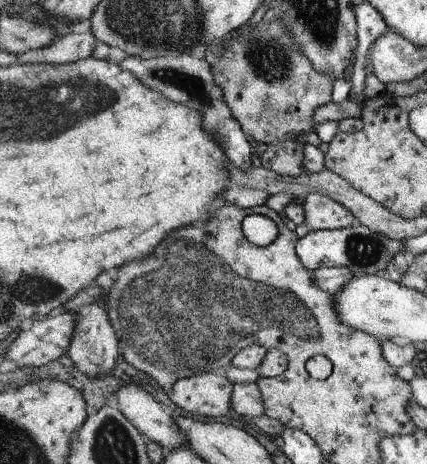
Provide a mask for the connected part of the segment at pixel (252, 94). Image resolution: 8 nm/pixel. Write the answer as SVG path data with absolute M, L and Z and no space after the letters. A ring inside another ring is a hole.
M278 17L270 22L261 20L256 26L246 23L239 30L240 32L234 34L228 41L221 39L207 45L204 57L211 66L217 86L223 90L223 98L232 116L239 121L243 132L252 143L261 142L267 146L281 144L283 140L295 140L301 143L301 136L314 132L316 128L313 122L315 110L326 108L331 101L336 77L321 72L312 64L312 61L305 56L301 44L297 44L297 38L293 36L292 29L289 28L289 24L285 24L285 20L279 20Z

